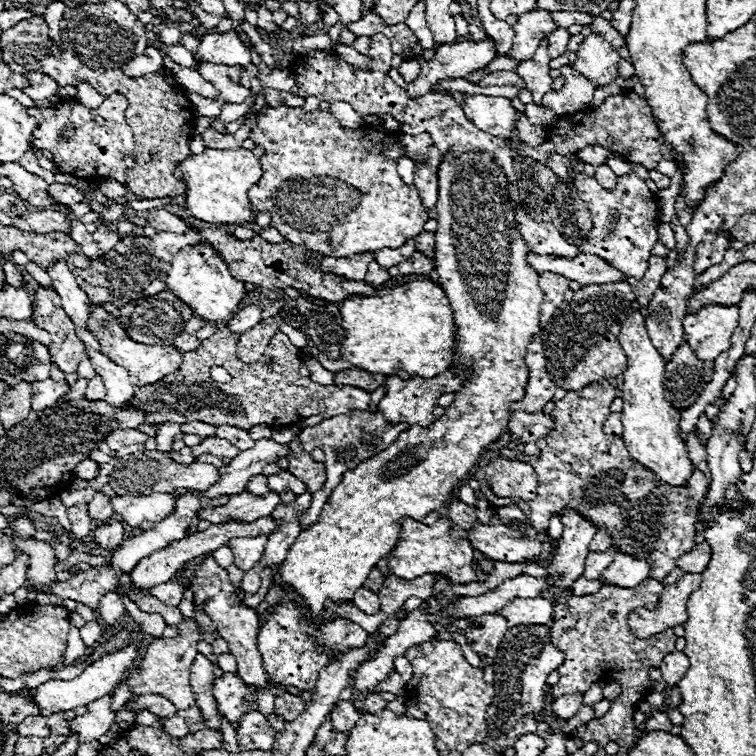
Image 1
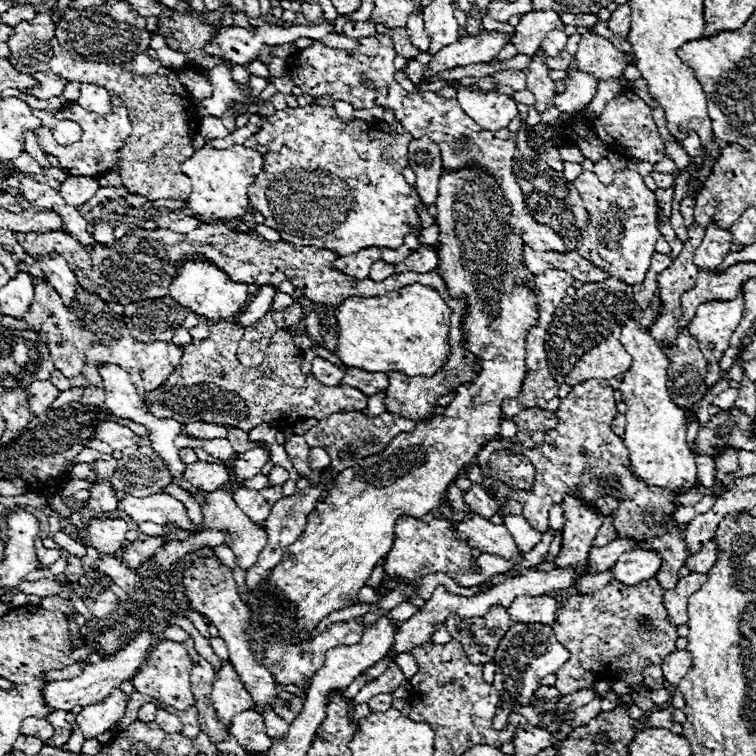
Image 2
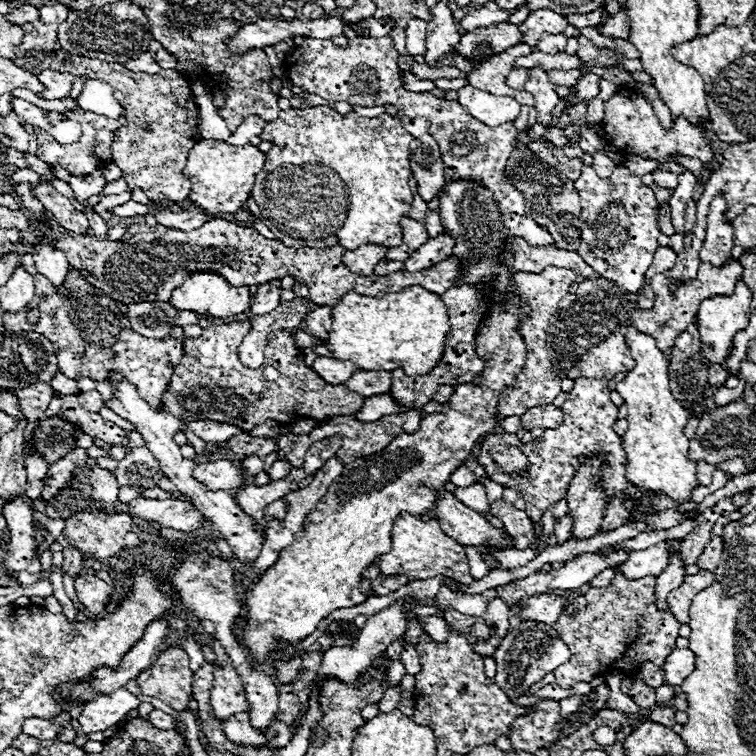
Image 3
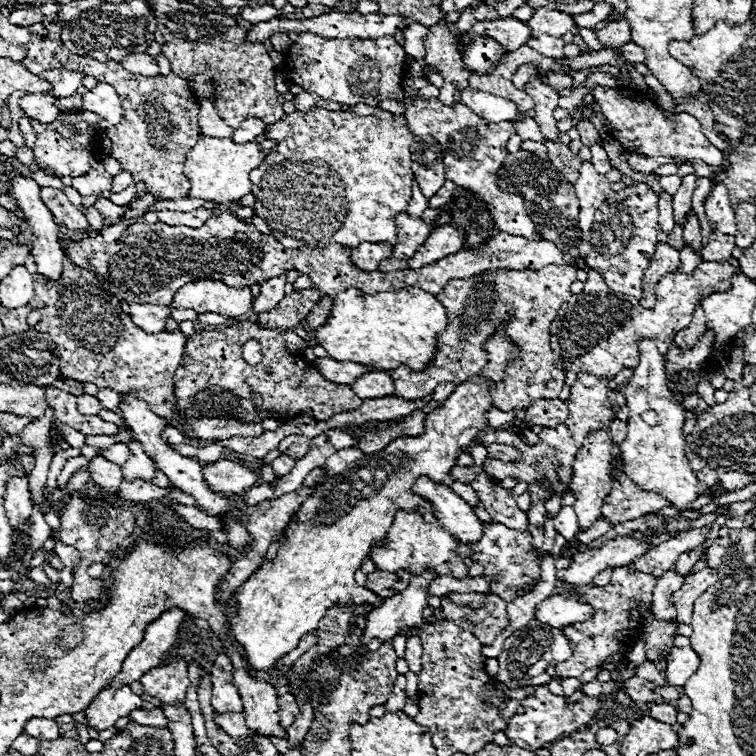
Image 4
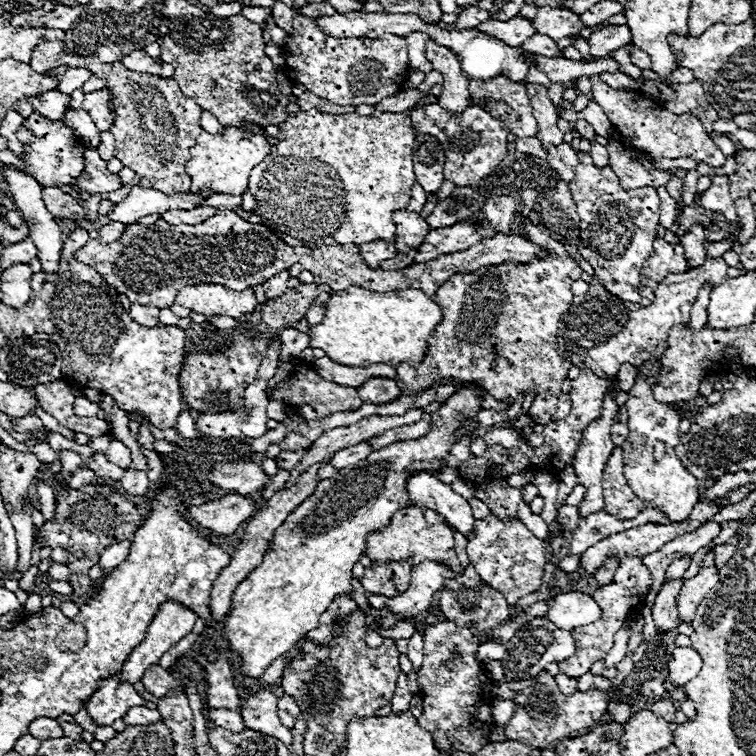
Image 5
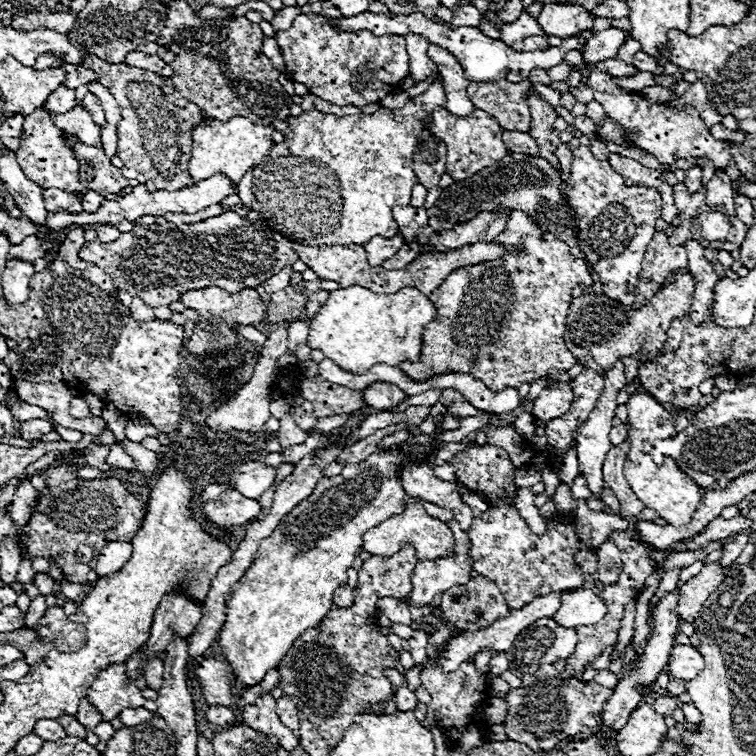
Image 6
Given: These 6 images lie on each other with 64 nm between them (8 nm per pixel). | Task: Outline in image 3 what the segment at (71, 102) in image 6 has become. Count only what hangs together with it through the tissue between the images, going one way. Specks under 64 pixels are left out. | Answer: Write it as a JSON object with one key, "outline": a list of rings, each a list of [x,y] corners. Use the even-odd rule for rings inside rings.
{"outline":[[[12,98],[12,110],[18,114],[20,122],[28,122],[30,126],[38,126],[38,128],[50,128],[50,122],[48,122],[48,112],[30,104],[28,100],[22,100],[22,98]]]}

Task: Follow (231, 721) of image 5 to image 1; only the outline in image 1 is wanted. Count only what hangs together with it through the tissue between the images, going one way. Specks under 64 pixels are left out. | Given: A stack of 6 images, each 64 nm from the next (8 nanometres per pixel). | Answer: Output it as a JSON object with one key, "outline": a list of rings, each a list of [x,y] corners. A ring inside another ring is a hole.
{"outline":[[[248,712],[240,716],[240,724],[236,728],[236,736],[240,742],[240,750],[272,750],[276,732],[268,726],[266,718],[260,712]]]}

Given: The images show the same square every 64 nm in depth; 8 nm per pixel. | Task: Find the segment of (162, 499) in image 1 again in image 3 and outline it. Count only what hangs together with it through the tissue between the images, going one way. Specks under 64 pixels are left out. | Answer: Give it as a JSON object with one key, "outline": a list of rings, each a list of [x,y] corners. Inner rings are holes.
{"outline":[[[136,498],[128,502],[132,516],[148,522],[158,522],[166,528],[176,528],[184,532],[194,532],[202,526],[204,516],[194,506],[180,500],[144,500]]]}

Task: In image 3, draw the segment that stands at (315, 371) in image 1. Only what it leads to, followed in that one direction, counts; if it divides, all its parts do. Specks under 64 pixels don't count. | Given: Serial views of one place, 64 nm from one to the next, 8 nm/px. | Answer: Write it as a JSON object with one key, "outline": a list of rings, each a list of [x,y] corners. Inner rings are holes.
{"outline":[[[318,356],[314,360],[312,368],[332,385],[346,384],[350,380],[350,376],[356,370],[360,370],[354,362],[340,362],[340,360],[325,356]]]}

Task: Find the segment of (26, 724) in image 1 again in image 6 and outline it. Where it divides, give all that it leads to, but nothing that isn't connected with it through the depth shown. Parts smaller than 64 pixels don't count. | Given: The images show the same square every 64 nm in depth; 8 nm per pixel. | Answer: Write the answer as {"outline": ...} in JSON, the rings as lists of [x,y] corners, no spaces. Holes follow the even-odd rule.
{"outline":[[[38,720],[34,734],[40,736],[44,742],[52,742],[52,740],[62,740],[66,736],[64,728],[56,722],[56,720]]]}

